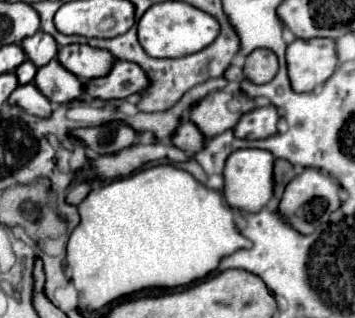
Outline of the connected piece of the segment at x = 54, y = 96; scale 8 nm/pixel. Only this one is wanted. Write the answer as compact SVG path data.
M57 59L39 67L33 83L55 105L69 103L83 93L83 83L73 73L69 73Z

